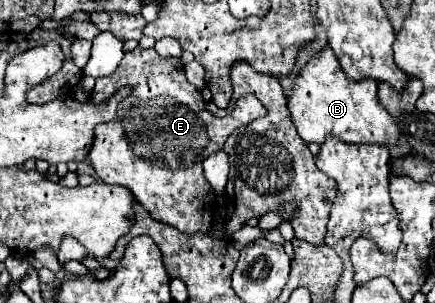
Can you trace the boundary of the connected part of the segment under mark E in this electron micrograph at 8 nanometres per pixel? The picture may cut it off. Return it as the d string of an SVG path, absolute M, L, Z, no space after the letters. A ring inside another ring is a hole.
M155 49L125 53L115 73L97 79L91 101L102 103L125 85L133 85L133 91L119 103L113 121L95 127L89 163L105 183L127 187L157 221L189 235L209 233L215 193L203 177L203 157L223 149L225 139L243 123L265 115L265 107L257 97L243 95L233 113L223 119L211 115L197 87L187 81L181 59L163 59Z

